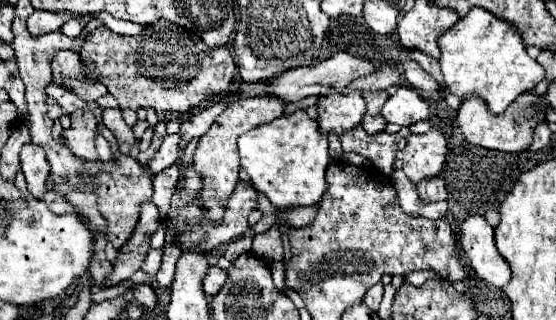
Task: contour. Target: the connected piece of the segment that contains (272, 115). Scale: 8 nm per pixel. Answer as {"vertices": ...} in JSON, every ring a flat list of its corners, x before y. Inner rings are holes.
{"vertices":[[255,96,255,98,245,98,245,100,237,100,233,104,227,106,227,110,217,116,217,120,213,122,213,126,209,128,207,134,201,136,201,142,195,150,195,170,199,170,199,174,203,176,203,184,205,190,201,192,201,200,203,200,203,212,211,218,211,220,221,220,223,216,223,206,227,202,227,198,231,196,231,192,235,190,237,182,239,182,239,154,237,154,237,138,259,126,259,124,267,124,279,116,283,116,285,112,285,102,277,100,277,98,269,98,269,96]]}

